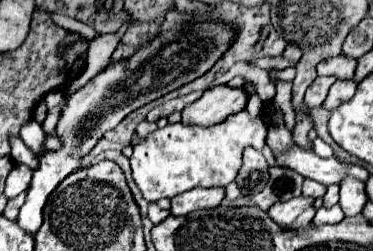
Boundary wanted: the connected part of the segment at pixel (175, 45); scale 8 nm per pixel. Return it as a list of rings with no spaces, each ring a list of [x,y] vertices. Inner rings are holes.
[[[186,21],[180,23],[176,31],[162,33],[138,49],[130,59],[122,59],[118,63],[108,65],[100,75],[96,75],[86,87],[68,97],[68,105],[56,125],[58,137],[64,143],[60,151],[52,151],[42,157],[38,169],[34,169],[34,177],[26,195],[26,203],[20,209],[18,223],[20,227],[34,235],[42,225],[42,207],[54,187],[68,177],[72,171],[80,167],[80,159],[98,143],[102,133],[114,129],[126,115],[136,111],[138,107],[194,81],[204,75],[228,49],[232,41],[232,29],[222,23],[202,23],[202,21]]]

